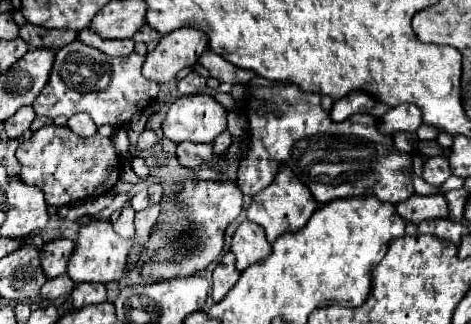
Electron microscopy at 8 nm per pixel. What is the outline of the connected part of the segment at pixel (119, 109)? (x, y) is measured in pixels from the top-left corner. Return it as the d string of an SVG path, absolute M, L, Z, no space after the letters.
M73 41L57 51L53 71L45 91L33 103L33 109L39 117L55 119L59 115L71 117L75 113L89 113L93 123L121 127L139 111L143 111L151 101L155 101L159 93L159 85L145 79L141 73L145 55L131 53L127 57L109 57L99 49L83 45L81 41Z

